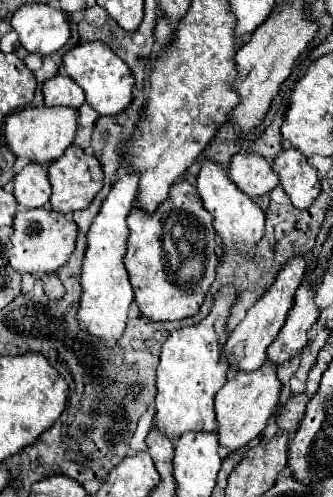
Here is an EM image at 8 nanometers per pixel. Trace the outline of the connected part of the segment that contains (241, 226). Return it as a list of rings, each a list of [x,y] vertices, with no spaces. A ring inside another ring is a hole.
[[[205,159],[201,173],[197,175],[197,191],[205,209],[213,215],[213,227],[217,229],[223,245],[227,249],[247,249],[251,251],[253,245],[263,237],[265,231],[265,213],[257,205],[255,199],[249,199],[231,179],[229,169],[213,159]]]

